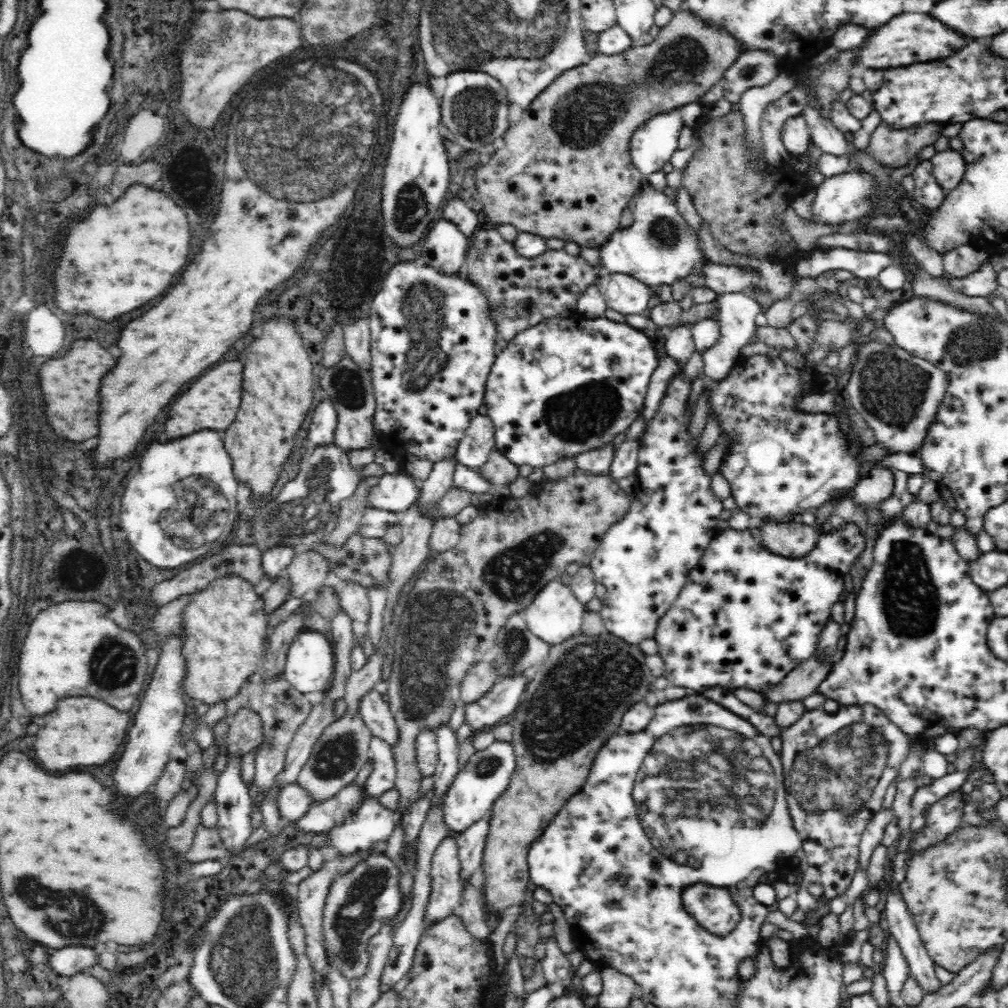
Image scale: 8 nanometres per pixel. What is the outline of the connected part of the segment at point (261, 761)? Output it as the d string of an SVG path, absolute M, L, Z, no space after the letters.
M252 675L250 680L246 682L246 688L250 692L249 705L262 719L262 744L260 744L260 748L255 754L255 777L253 782L259 788L258 792L261 800L259 808L264 821L263 826L268 838L271 838L280 836L288 823L282 819L280 808L278 808L278 797L282 786L279 786L277 776L284 768L286 753L298 726L308 718L313 705L306 698L306 694L296 690L286 681L283 675L269 683L262 683L259 679L260 675Z

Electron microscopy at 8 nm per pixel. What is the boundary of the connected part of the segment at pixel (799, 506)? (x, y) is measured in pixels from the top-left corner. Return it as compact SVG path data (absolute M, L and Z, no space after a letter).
M750 356L738 366L734 366L728 378L716 383L708 381L710 386L710 414L721 420L721 427L726 434L736 436L736 444L728 450L720 470L732 486L732 496L750 516L758 518L786 518L792 514L802 514L829 501L841 497L846 490L855 488L862 478L856 454L850 452L850 441L842 436L840 422L836 416L826 414L806 414L794 410L794 404L802 400L800 390L800 372L786 366L782 360L768 362L766 356Z

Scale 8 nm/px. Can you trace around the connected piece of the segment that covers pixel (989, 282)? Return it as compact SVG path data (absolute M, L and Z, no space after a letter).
M989 261L983 262L976 272L964 278L954 278L944 274L944 281L948 283L950 289L968 297L988 296L996 288L996 278L997 275Z

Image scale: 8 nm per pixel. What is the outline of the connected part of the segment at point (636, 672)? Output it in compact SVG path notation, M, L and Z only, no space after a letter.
M605 631L596 638L594 635L574 635L564 642L551 645L549 654L544 666L541 666L528 683L520 704L508 719L508 723L513 726L511 743L516 753L517 765L507 789L489 814L489 832L481 865L484 868L484 908L494 915L500 915L506 908L524 903L524 893L531 880L530 866L526 862L526 850L530 850L530 842L536 842L538 834L543 834L548 828L554 814L562 810L562 802L566 802L576 790L584 786L598 750L620 728L622 714L632 704L640 702L650 690L652 674L644 662L647 656L638 650L638 644L630 645Z

